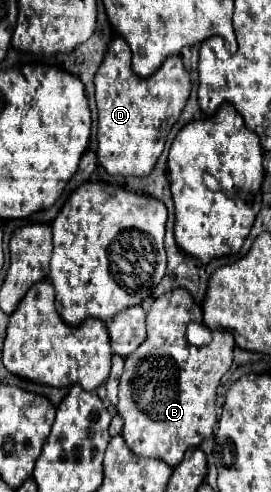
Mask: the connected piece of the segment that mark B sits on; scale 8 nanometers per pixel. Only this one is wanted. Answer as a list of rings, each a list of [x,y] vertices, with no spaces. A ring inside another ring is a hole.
[[[175,289],[157,297],[147,311],[147,339],[125,357],[125,371],[119,379],[117,411],[125,421],[125,443],[133,453],[159,457],[171,467],[183,459],[187,449],[199,447],[203,439],[213,435],[215,391],[231,367],[235,347],[231,333],[225,331],[217,331],[211,345],[189,345],[185,327],[191,321],[203,321],[203,313],[189,291]]]

